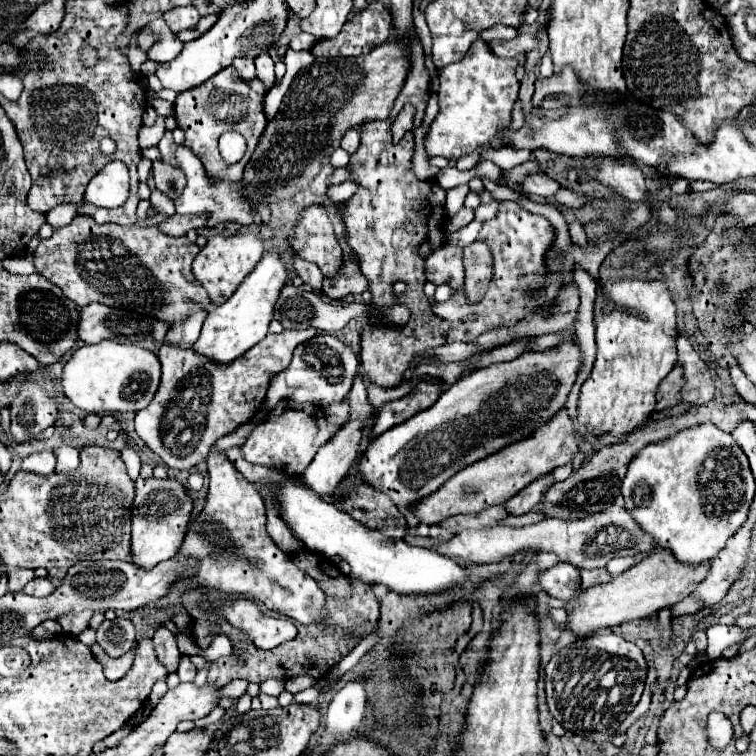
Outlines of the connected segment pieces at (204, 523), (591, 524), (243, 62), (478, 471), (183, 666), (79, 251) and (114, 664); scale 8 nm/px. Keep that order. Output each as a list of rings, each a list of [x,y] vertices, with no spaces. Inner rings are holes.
[[[211,447],[209,457],[209,495],[205,509],[191,523],[181,547],[181,555],[191,555],[201,561],[199,571],[175,583],[173,589],[185,587],[211,587],[223,593],[249,595],[261,601],[269,611],[291,617],[299,623],[313,623],[321,617],[325,595],[319,585],[301,571],[293,561],[285,559],[285,553],[269,539],[265,531],[265,505],[259,491],[247,483],[247,479],[235,469],[223,451]]]
[[[611,505],[609,509],[605,509],[605,513],[597,513],[581,519],[547,517],[541,523],[527,525],[521,529],[505,527],[505,525],[467,529],[467,531],[461,531],[457,537],[453,537],[449,543],[435,547],[435,551],[445,557],[459,559],[459,561],[473,561],[473,563],[495,563],[515,555],[515,551],[529,551],[529,549],[555,553],[561,561],[571,563],[579,569],[597,569],[597,567],[605,567],[613,557],[633,555],[633,553],[649,555],[655,549],[655,541],[633,521],[633,517],[623,507]]]
[[[239,57],[239,59],[233,61],[233,67],[237,69],[237,73],[239,73],[241,79],[245,79],[245,81],[255,79],[255,65],[253,65],[253,59],[243,59],[243,57]]]
[[[561,409],[561,413],[557,413],[553,421],[541,425],[541,429],[533,433],[533,437],[507,445],[505,449],[469,465],[467,469],[451,477],[437,493],[425,497],[415,505],[415,515],[419,517],[421,523],[435,525],[459,513],[479,513],[493,505],[503,505],[535,479],[551,473],[555,467],[571,463],[575,453],[577,453],[577,443],[573,435],[573,421],[567,409]]]
[[[183,655],[183,657],[181,657],[181,663],[179,663],[179,669],[177,669],[179,679],[181,679],[181,681],[189,681],[189,683],[193,683],[195,673],[197,673],[197,669],[195,669],[195,665],[191,663],[189,655]]]
[[[75,217],[71,225],[55,229],[51,239],[43,239],[33,257],[37,271],[79,307],[103,303],[175,325],[189,317],[191,303],[201,305],[205,311],[213,307],[209,293],[191,271],[197,253],[197,243],[191,243],[187,237],[169,237],[161,233],[157,225],[97,225],[91,217]]]
[[[98,643],[91,647],[92,653],[98,658],[104,668],[104,674],[110,681],[122,678],[130,669],[134,660],[134,648],[117,659],[110,660]]]

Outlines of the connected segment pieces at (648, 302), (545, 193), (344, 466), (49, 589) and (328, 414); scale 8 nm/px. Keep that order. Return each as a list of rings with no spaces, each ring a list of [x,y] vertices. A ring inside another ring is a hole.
[[[639,279],[607,281],[607,283],[601,283],[601,293],[597,297],[603,297],[603,301],[611,301],[613,305],[619,305],[619,307],[631,307],[631,309],[639,311],[641,315],[645,315],[645,319],[633,317],[627,311],[613,311],[609,315],[595,311],[597,359],[593,363],[593,371],[591,371],[589,379],[581,387],[579,405],[577,405],[577,423],[579,423],[579,435],[581,435],[579,451],[585,455],[585,459],[593,457],[593,453],[597,453],[603,447],[619,445],[621,441],[625,441],[625,437],[629,433],[633,433],[631,429],[637,429],[637,425],[643,425],[647,421],[647,417],[655,409],[655,391],[657,391],[661,379],[673,369],[673,365],[677,361],[675,303],[671,301],[667,285],[663,281],[639,281]],[[589,429],[593,431],[595,437],[599,437],[597,445],[587,443],[585,435]]]
[[[535,173],[533,177],[525,177],[523,189],[527,193],[535,193],[535,195],[541,195],[541,197],[553,197],[559,191],[559,183],[555,183],[547,175],[537,175]]]
[[[375,415],[369,421],[349,421],[327,441],[303,473],[303,481],[315,489],[319,495],[329,495],[343,481],[349,467],[359,455],[359,445],[363,431],[369,423],[375,421]]]
[[[35,577],[33,581],[29,581],[27,585],[25,585],[25,589],[23,589],[23,593],[27,593],[27,595],[33,595],[33,597],[47,597],[49,593],[53,593],[53,589],[55,589],[55,585],[45,577],[45,579],[39,579],[39,577]]]
[[[341,401],[341,403],[333,403],[333,405],[327,405],[323,409],[323,415],[327,421],[333,421],[333,425],[341,427],[347,419],[349,419],[349,403],[347,401]]]

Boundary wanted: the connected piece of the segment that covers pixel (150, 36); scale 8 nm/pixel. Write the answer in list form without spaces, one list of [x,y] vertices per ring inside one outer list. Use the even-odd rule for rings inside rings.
[[[143,27],[143,29],[135,35],[135,41],[137,41],[137,47],[147,53],[147,51],[151,49],[151,45],[159,41],[159,35],[157,35],[155,31],[151,31],[149,27]]]

